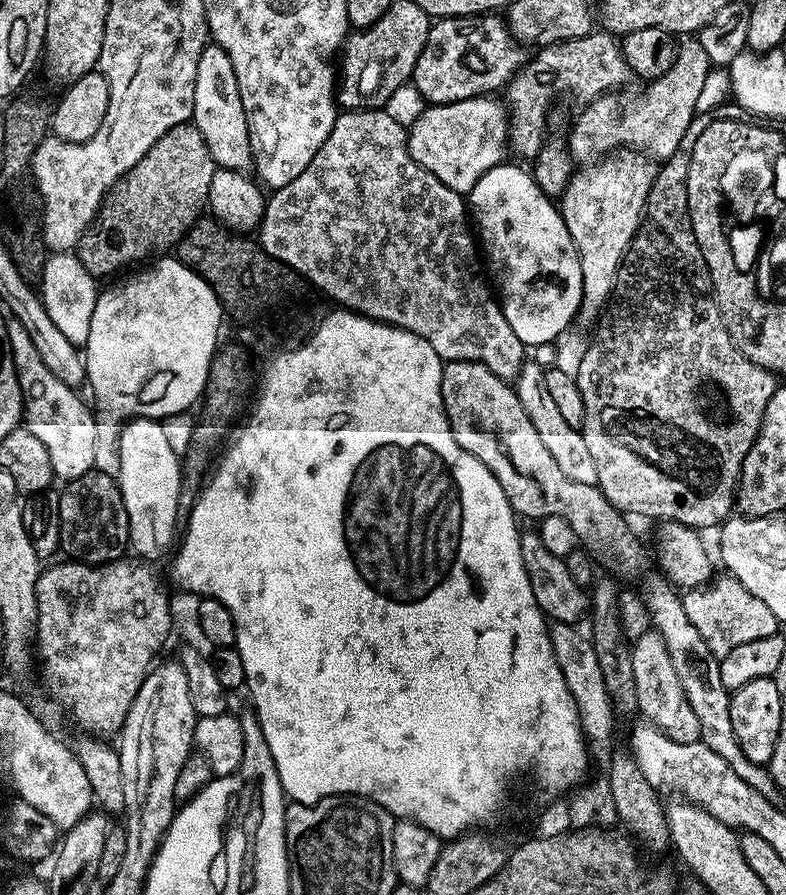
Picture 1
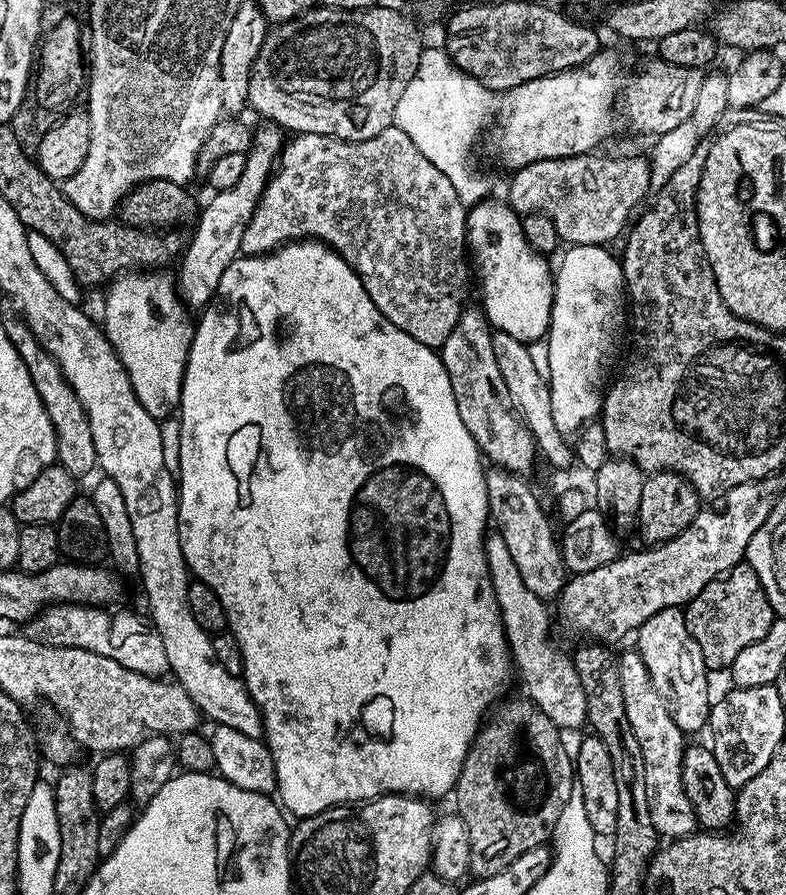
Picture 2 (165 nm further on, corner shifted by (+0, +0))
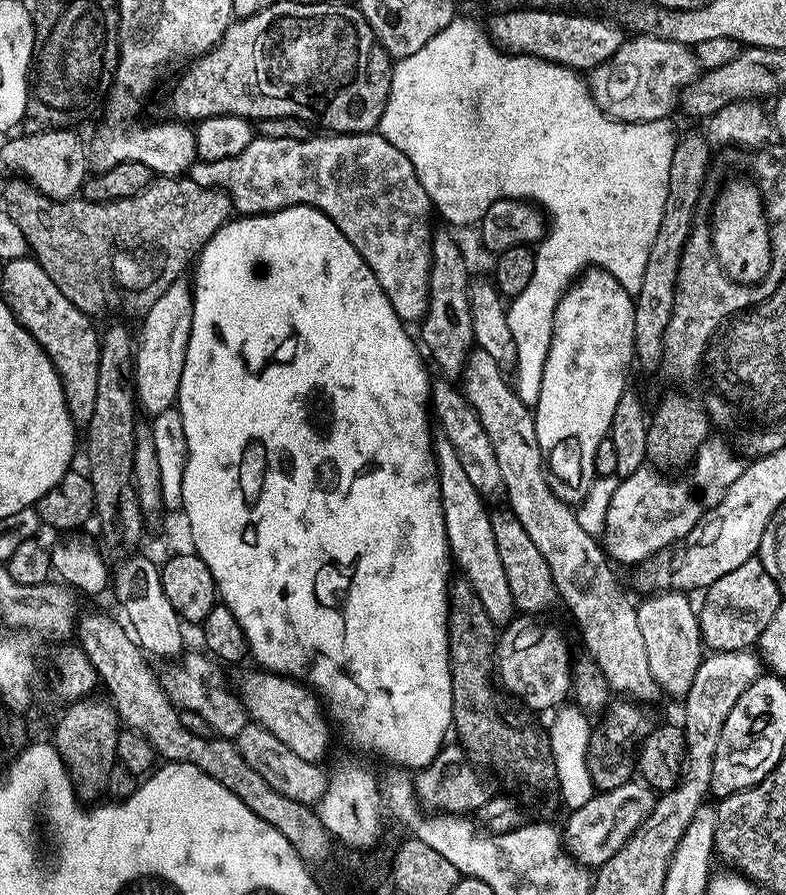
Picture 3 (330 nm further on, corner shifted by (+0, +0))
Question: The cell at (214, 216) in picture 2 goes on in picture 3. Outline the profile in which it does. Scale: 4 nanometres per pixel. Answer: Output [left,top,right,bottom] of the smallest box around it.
[134,278,192,418]

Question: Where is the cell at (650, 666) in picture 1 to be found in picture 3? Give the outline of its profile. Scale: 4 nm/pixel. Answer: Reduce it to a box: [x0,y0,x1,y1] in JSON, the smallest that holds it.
[636,592,706,698]

